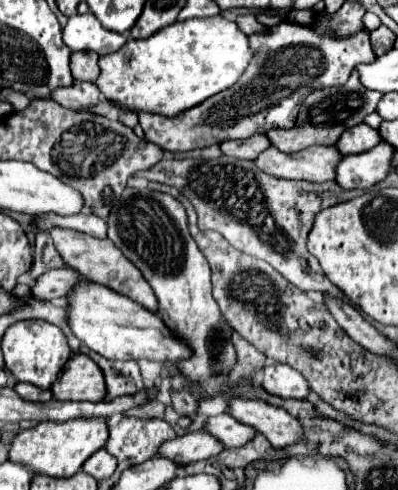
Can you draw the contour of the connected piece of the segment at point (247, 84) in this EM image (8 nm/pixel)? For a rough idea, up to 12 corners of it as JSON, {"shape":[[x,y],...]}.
{"shape":[[283,21],[249,35],[235,87],[179,117],[139,111],[177,153],[291,129],[307,93],[375,61],[347,39]]}

